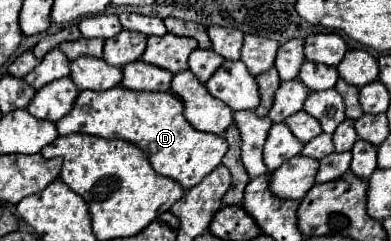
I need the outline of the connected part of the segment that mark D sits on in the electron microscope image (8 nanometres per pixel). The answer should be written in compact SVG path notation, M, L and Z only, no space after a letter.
M116 85L108 91L80 91L78 99L68 115L56 123L58 135L68 133L86 133L96 137L118 137L134 143L144 151L152 169L168 179L180 183L186 191L200 183L212 169L222 163L222 157L228 151L224 137L214 133L196 131L182 113L182 101L168 93L146 93L132 91L122 85Z

